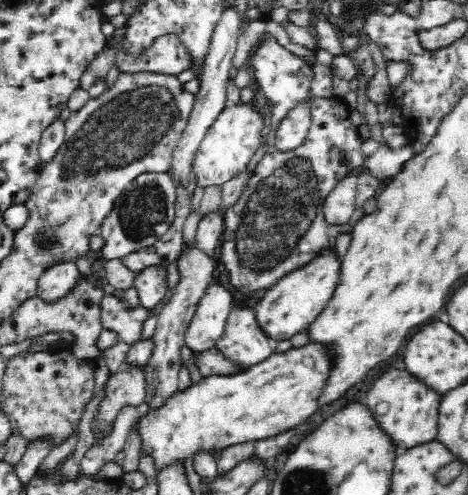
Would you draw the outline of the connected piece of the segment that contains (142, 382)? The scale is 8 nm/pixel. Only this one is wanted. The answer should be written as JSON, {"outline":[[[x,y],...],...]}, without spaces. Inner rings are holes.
{"outline":[[[124,362],[114,375],[107,379],[105,396],[99,404],[97,418],[93,422],[93,432],[104,431],[115,421],[119,410],[125,406],[138,406],[145,401],[147,364],[134,365]]]}

